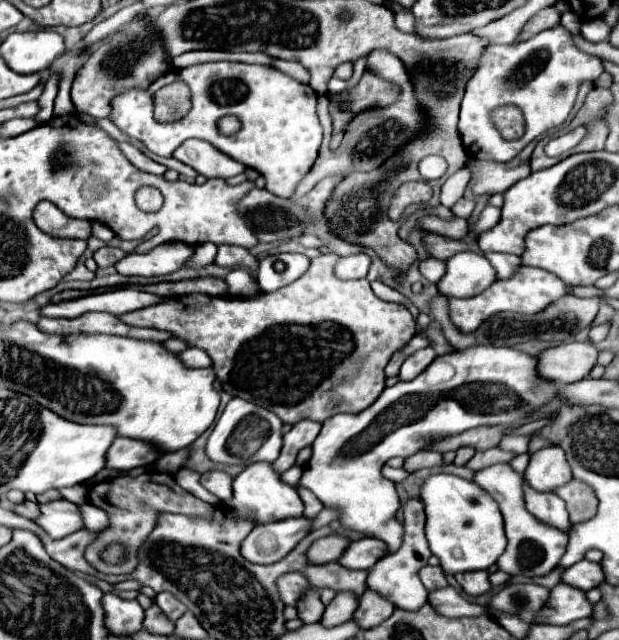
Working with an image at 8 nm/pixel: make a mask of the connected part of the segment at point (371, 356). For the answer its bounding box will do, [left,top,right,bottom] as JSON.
[122,254,416,424]

